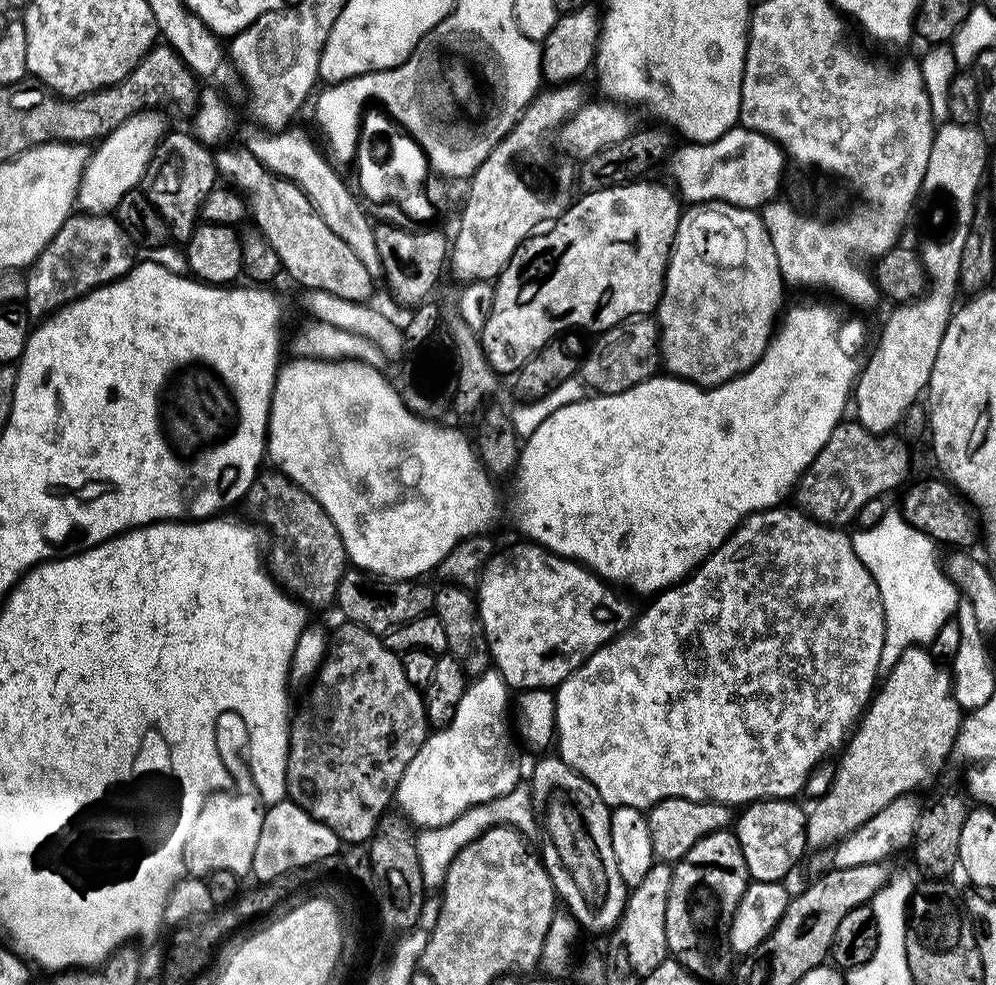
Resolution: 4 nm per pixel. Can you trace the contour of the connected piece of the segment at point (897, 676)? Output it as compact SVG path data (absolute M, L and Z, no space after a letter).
M922 646L910 647L900 655L897 663L889 667L885 682L883 679L847 741L847 750L838 770L842 777L841 792L824 797L814 810L809 811L807 832L811 845L824 845L840 824L846 830L859 828L892 801L908 795L906 793L924 783L929 774L943 766L952 746L955 747L962 723L962 709L953 695L951 673L940 668L936 664L937 659L926 651Z

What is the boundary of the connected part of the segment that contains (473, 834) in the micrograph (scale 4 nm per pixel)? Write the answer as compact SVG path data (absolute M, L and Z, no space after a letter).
M528 782L517 784L516 788L505 795L500 795L490 802L480 803L471 807L468 812L463 812L452 823L444 827L421 829L415 837L414 843L418 850L419 866L423 874L425 889L439 889L443 883L445 874L452 865L454 858L469 844L476 840L488 828L514 827L519 829L526 838L539 835L540 822L536 820L534 810L534 796L536 797L533 785Z

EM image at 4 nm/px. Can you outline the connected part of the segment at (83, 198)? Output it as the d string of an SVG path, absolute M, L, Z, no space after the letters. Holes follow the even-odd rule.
M113 131L99 143L93 156L85 161L84 173L77 188L77 205L81 211L89 215L107 215L117 209L119 200L130 190L137 189L145 179L147 164L152 156L136 134L122 134ZM81 206L81 208L80 208Z

